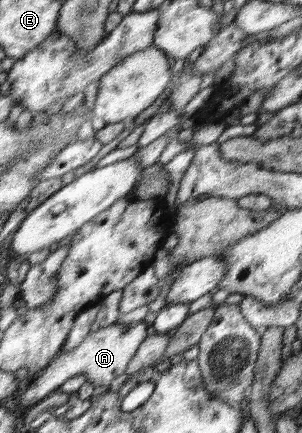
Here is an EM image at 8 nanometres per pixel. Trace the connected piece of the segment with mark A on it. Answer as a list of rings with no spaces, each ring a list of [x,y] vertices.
[[[145,321],[132,325],[114,323],[102,330],[91,331],[88,336],[70,352],[58,353],[51,359],[52,363],[36,376],[25,394],[22,395],[20,407],[34,407],[42,399],[46,399],[48,393],[56,391],[73,375],[84,374],[87,381],[93,383],[95,387],[100,385],[110,385],[113,379],[120,379],[125,373],[127,363],[134,357],[142,341],[148,337],[148,325]]]

